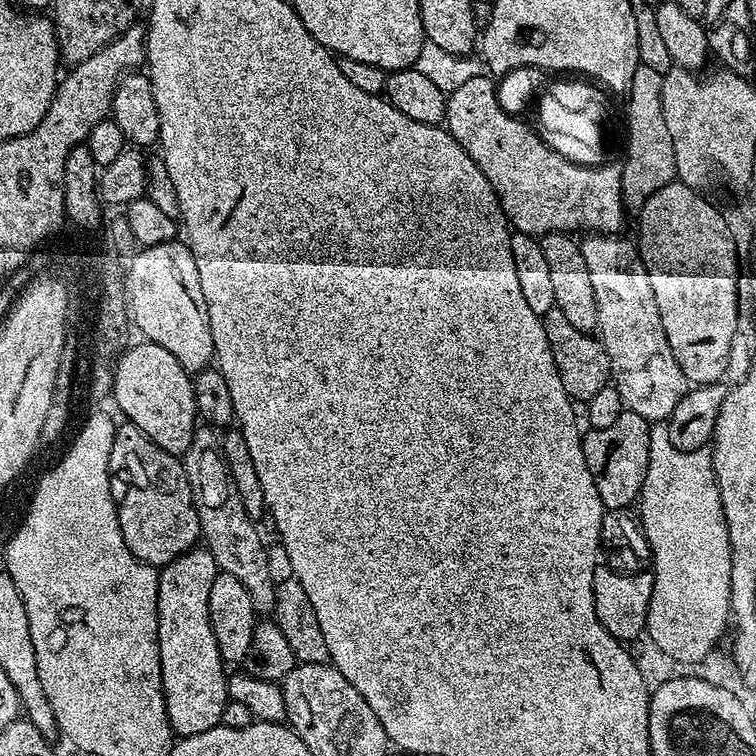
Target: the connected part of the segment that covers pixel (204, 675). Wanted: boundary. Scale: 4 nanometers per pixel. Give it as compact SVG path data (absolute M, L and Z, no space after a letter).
M197 546L192 548L186 554L174 558L174 562L164 565L159 569L160 577L158 578L158 654L160 655L160 673L162 674L162 690L164 691L164 701L166 702L166 714L172 727L173 733L177 737L183 738L202 734L206 730L217 727L222 718L222 710L226 710L228 705L228 677L226 665L222 654L218 650L218 642L214 642L214 630L210 626L210 586L214 586L214 578L218 569L214 562L214 554L210 554L207 547Z

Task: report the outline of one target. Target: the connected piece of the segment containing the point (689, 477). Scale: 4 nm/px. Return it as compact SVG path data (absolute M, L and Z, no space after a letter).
M664 422L653 423L650 427L650 458L648 459L648 469L646 470L646 478L644 485L640 491L638 501L638 519L641 528L643 528L648 545L652 551L652 559L650 561L650 571L654 578L654 590L650 594L650 610L648 611L648 626L646 636L656 643L656 648L664 656L669 656L672 660L677 660L680 664L696 664L699 660L704 660L712 652L712 647L725 636L726 629L730 624L730 534L726 530L726 518L722 510L722 498L718 490L718 482L714 474L714 466L712 465L712 454L708 448L699 448L698 450L678 450L678 446L674 446L674 442L670 442L670 434L668 433L668 425Z

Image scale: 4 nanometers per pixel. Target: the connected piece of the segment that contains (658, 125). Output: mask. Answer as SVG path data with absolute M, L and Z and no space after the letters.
M642 62L635 68L634 78L628 91L628 152L626 162L621 167L623 196L625 203L634 208L641 207L645 201L662 186L671 183L676 176L673 142L666 127L662 113L661 90L663 73Z

